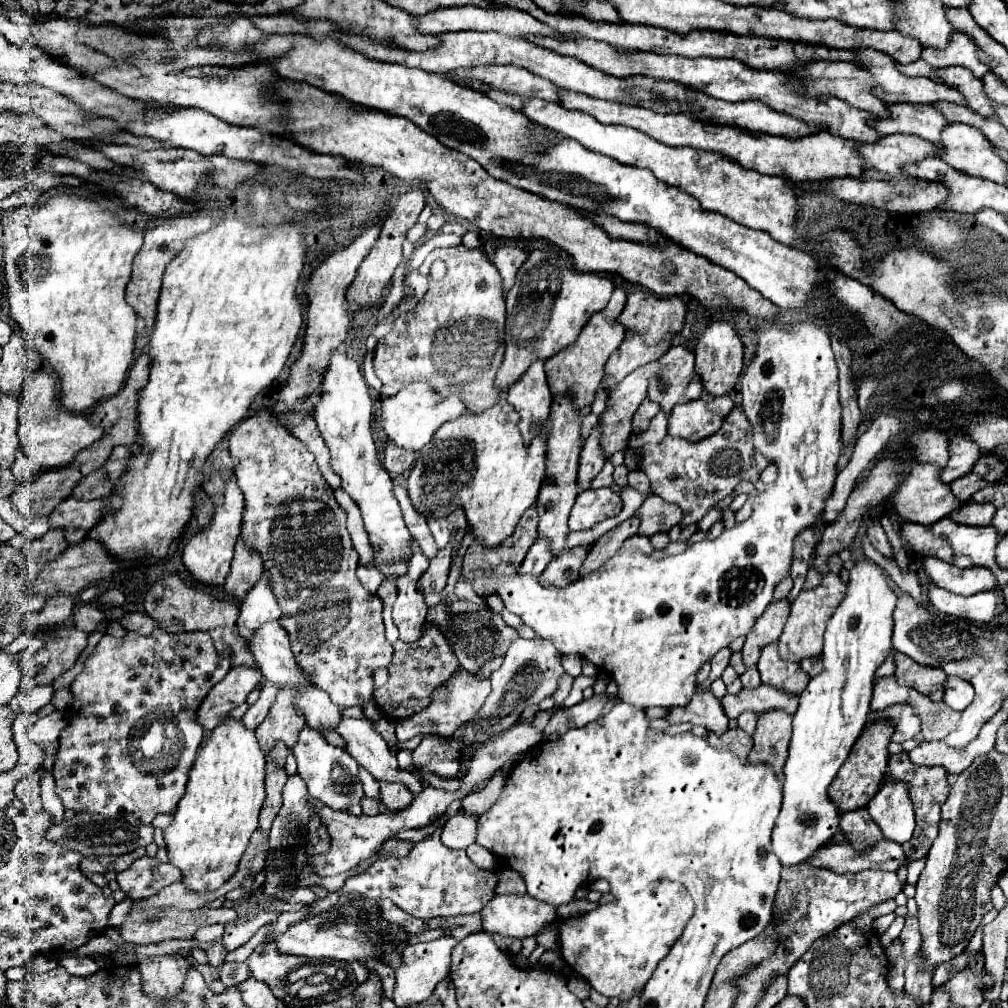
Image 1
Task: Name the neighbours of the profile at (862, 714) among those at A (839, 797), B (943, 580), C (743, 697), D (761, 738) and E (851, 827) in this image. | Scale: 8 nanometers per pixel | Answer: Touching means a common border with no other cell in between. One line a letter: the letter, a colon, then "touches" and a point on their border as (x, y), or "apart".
A: touches (841, 767)
B: apart
C: touches (797, 706)
D: touches (788, 748)
E: touches (838, 822)

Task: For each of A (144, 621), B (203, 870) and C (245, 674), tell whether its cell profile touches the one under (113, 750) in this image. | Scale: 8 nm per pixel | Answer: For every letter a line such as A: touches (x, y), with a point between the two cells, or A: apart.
A: touches (145, 634)
B: touches (188, 777)
C: touches (205, 697)

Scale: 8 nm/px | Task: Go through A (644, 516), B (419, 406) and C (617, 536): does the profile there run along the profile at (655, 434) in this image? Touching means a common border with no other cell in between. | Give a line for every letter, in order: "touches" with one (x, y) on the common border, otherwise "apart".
A: apart
B: apart
C: apart

